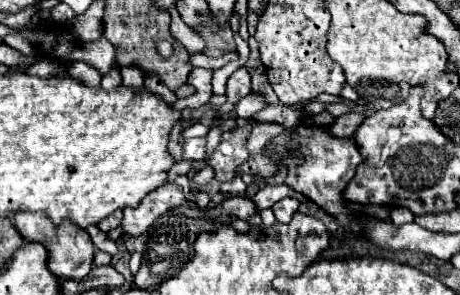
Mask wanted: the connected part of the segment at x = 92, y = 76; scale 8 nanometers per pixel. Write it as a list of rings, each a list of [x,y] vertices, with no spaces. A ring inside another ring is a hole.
[[[72,61],[72,63],[66,67],[66,71],[68,71],[70,75],[78,77],[80,81],[88,83],[88,85],[100,85],[100,79],[102,79],[102,75],[100,75],[92,65],[88,65],[88,63],[84,63],[84,61]]]

